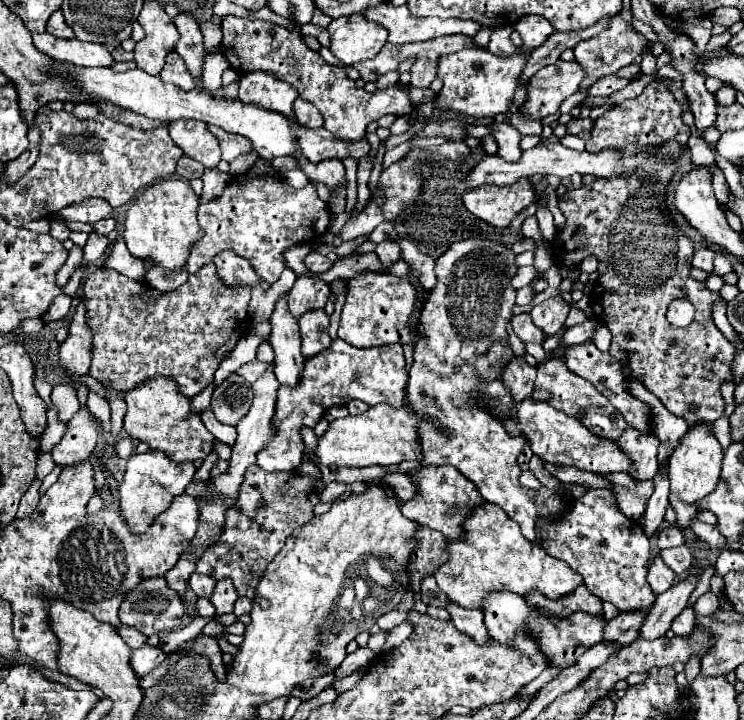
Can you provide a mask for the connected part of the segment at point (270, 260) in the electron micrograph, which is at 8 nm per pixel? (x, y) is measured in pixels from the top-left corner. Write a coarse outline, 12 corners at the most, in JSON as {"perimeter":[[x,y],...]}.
{"perimeter":[[266,159],[198,207],[196,273],[218,251],[266,283],[288,247],[328,231],[312,183],[290,187]]}

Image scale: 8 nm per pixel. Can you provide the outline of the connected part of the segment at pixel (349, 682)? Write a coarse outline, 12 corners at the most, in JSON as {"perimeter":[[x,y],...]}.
{"perimeter":[[358,672],[337,679],[332,687],[337,694],[356,686],[363,675]]}

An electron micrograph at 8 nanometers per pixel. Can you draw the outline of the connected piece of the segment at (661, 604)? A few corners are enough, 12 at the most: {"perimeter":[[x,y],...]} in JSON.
{"perimeter":[[688,577],[658,595],[638,635],[664,637],[686,607],[698,577]]}

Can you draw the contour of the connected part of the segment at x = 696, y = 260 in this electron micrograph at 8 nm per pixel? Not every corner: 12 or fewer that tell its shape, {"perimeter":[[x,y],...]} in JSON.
{"perimeter":[[698,249],[692,257],[692,267],[712,273],[714,253]]}

